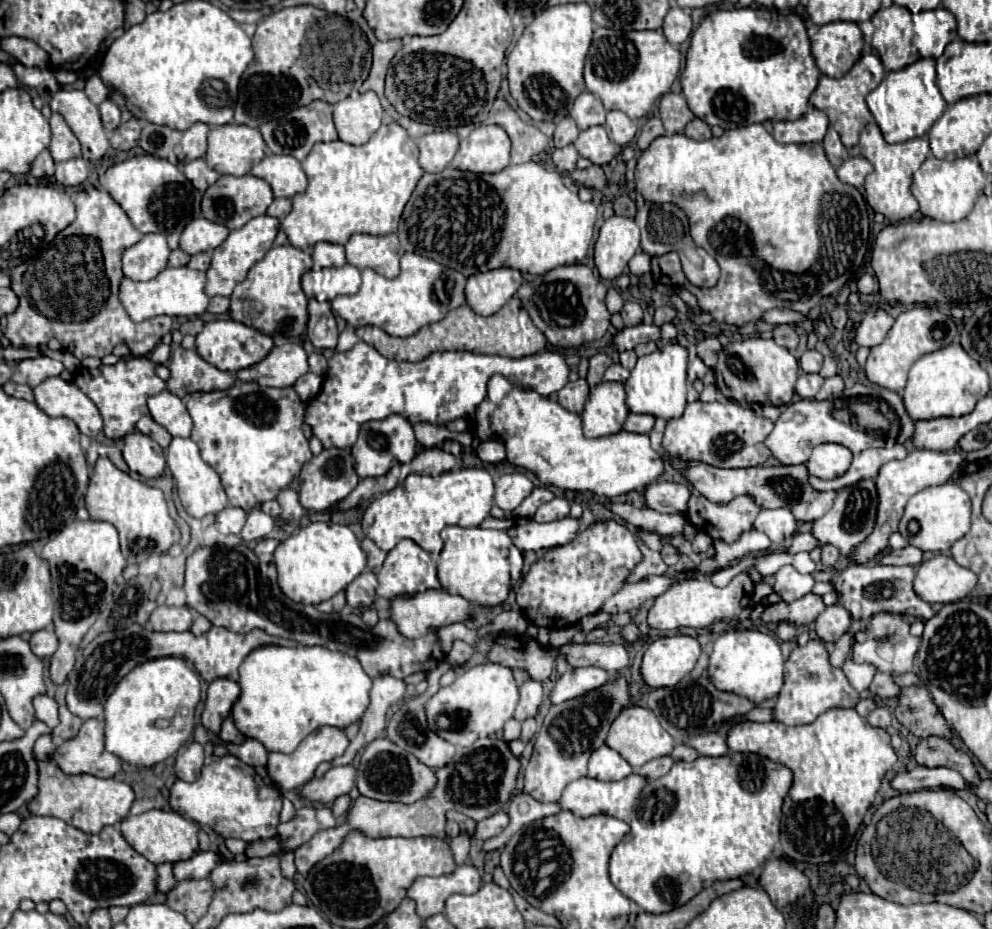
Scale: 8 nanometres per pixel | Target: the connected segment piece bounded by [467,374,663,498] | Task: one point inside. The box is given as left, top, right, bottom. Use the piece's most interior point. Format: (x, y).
(540, 435)

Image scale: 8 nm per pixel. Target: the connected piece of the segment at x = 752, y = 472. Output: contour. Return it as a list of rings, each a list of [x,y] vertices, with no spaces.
[[[669,458],[671,466],[685,476],[693,488],[703,494],[711,502],[729,502],[739,494],[749,494],[763,508],[789,508],[797,520],[813,522],[821,518],[835,502],[837,492],[817,492],[809,486],[807,468],[801,466],[755,466],[755,468],[739,468],[739,470],[723,470],[715,466],[707,466],[705,462],[683,462],[681,458]]]

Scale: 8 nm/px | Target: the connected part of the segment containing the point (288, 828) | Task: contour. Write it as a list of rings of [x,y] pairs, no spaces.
[[[305,806],[301,810],[297,810],[295,820],[279,824],[279,844],[283,852],[293,852],[297,850],[303,842],[309,842],[319,830],[327,830],[327,828],[335,828],[337,822],[331,814],[331,808],[321,806],[321,808],[313,808],[313,806]]]

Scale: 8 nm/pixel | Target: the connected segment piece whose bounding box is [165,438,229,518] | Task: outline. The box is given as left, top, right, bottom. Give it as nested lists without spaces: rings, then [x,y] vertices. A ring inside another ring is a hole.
[[[173,438],[171,446],[167,448],[165,454],[167,454],[169,470],[177,482],[177,492],[179,492],[181,504],[187,510],[187,514],[191,514],[195,518],[203,518],[205,514],[217,514],[229,506],[227,494],[219,480],[219,474],[201,458],[199,448],[191,438]]]

